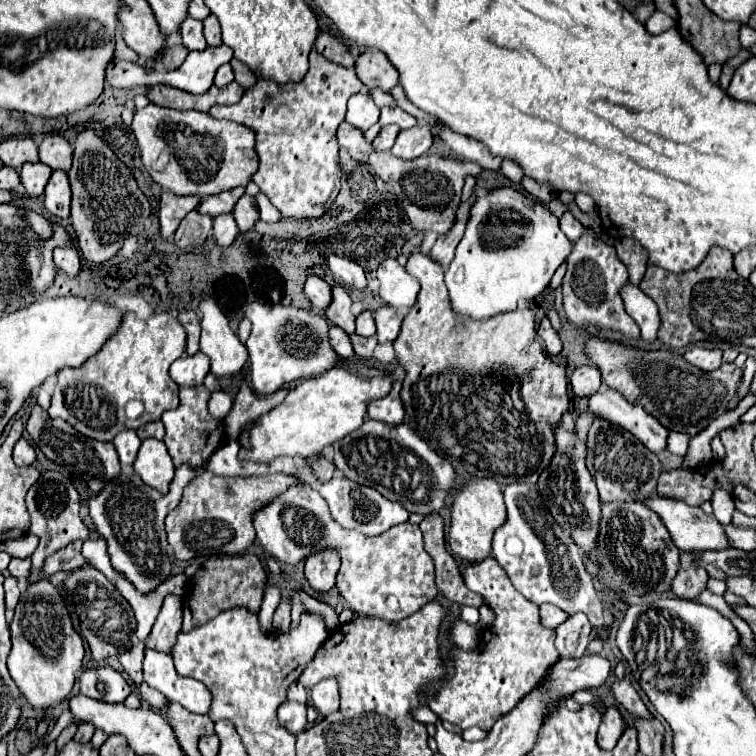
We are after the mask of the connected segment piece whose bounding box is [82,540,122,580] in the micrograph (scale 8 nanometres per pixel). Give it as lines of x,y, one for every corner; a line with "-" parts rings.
86,540
82,544
82,556
94,566
98,568
100,572
104,572
110,580
118,580
122,578
120,572
114,572
114,566
110,562
110,556
108,556
108,546
104,540

